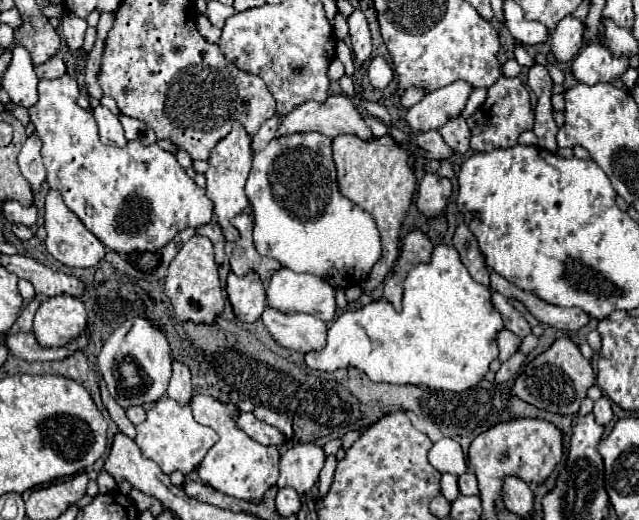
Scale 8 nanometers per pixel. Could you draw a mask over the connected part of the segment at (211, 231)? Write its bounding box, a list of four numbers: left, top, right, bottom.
[197,221,227,265]

